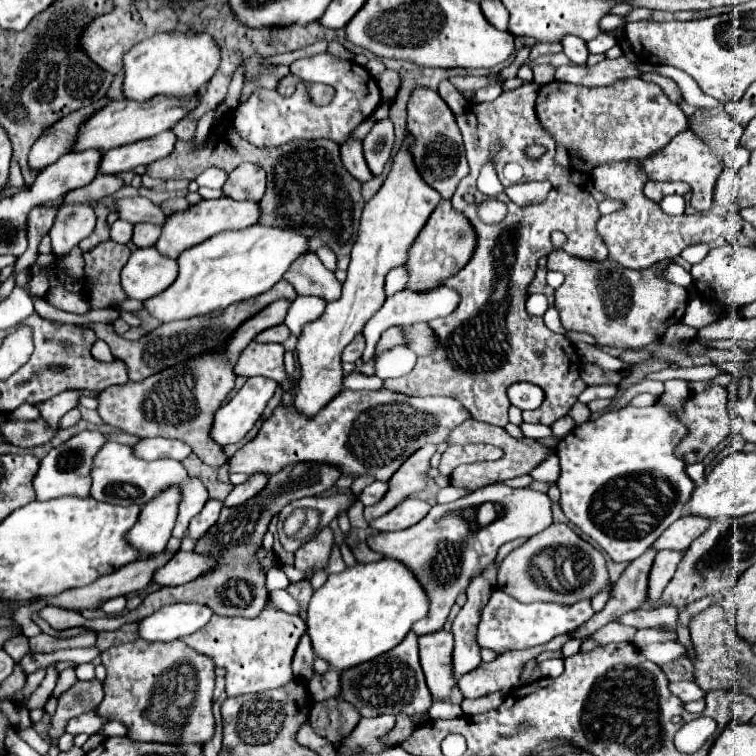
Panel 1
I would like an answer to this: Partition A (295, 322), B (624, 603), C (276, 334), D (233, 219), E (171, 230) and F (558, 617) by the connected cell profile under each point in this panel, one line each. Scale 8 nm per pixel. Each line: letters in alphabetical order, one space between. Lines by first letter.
A
B
C
D E
F

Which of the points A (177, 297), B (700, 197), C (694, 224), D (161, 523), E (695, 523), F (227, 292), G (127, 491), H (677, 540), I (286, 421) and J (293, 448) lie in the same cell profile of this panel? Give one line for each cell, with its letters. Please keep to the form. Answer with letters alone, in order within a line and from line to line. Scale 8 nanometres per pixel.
A F
B
C
D
E H
G
I J

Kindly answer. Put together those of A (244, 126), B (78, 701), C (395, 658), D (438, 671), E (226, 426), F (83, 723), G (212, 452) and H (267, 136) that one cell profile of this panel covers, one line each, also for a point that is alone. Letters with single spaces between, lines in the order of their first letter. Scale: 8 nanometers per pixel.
A H
B
C
D
E
F
G

